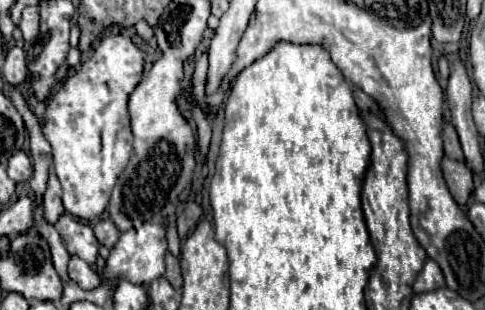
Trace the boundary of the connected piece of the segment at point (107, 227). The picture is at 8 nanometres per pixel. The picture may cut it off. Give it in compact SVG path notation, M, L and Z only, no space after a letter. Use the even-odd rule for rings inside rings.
M101 219L101 221L97 221L97 223L93 225L93 231L95 231L97 241L99 241L101 245L109 247L109 249L117 243L117 239L119 239L119 235L121 235L121 231L115 227L115 223L113 223L111 219Z

